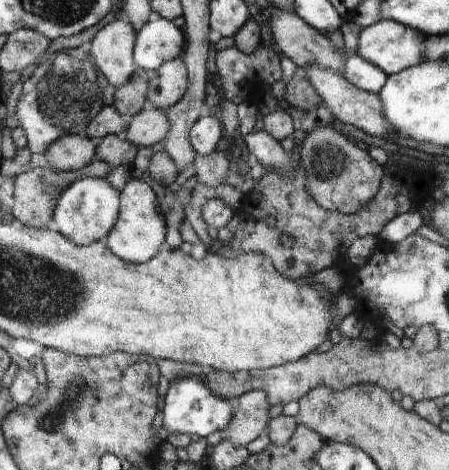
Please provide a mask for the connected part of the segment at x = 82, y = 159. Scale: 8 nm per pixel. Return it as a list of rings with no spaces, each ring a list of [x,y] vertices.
[[[84,133],[68,135],[61,137],[51,149],[47,149],[45,157],[52,169],[65,172],[77,171],[96,157],[96,144],[97,141],[89,139]]]

